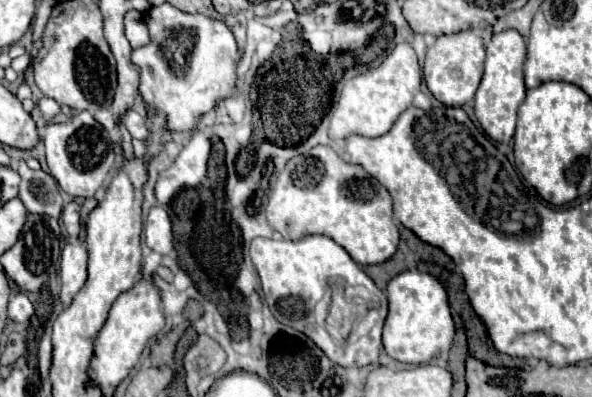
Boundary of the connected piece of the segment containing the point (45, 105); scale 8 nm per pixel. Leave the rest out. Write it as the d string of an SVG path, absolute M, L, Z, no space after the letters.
M40 98L40 102L38 102L38 108L40 108L40 112L44 114L44 120L48 120L48 118L52 118L54 114L58 114L58 110L60 110L60 106L52 100L52 98Z

